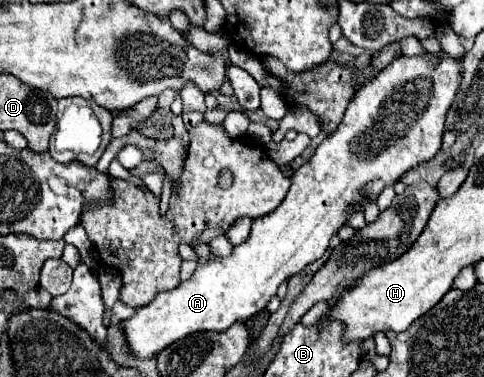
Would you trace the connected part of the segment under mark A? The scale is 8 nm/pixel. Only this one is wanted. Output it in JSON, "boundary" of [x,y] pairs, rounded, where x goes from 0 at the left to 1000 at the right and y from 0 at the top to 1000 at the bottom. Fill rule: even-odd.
{"boundary":[[[907,133],[899,143],[874,149],[829,149],[808,164],[791,191],[783,191],[771,212],[750,223],[750,233],[721,271],[713,308],[696,334],[696,350],[680,355],[676,371],[667,371],[651,398],[643,430],[610,456],[605,488],[576,552],[568,552],[552,573],[523,584],[514,637],[486,653],[473,679],[411,684],[407,716],[390,743],[374,748],[357,769],[329,775],[312,806],[287,817],[267,849],[254,854],[271,934],[283,950],[308,950],[399,881],[461,881],[481,854],[510,849],[543,822],[581,748],[622,721],[638,695],[667,679],[684,626],[713,594],[721,573],[721,546],[729,536],[746,541],[746,520],[754,509],[767,515],[767,525],[779,525],[795,493],[812,493],[829,462],[870,430],[890,424],[911,398],[911,371],[919,350],[915,329],[948,244],[952,191],[957,159],[936,154],[919,133]]]}

